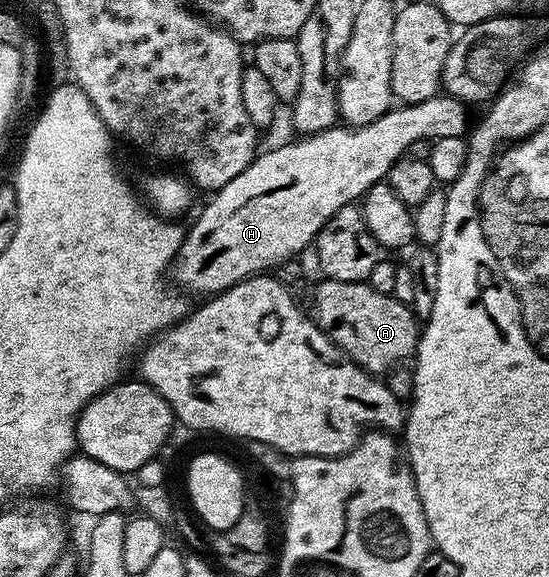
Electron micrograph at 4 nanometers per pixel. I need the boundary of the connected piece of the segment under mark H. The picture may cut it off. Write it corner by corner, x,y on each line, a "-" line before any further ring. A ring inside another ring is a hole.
438,94
418,104
394,107
371,124
334,126
322,132
302,135
297,138
301,140
281,144
270,152
262,151
251,162
251,166
247,166
247,170
239,174
239,178
231,178
227,186
212,193
208,197
209,205
198,214
193,225
188,225
185,241
173,257
172,283
190,297
208,298
219,292
226,292
249,276
268,273
273,270
269,268
287,263
292,256
299,255
308,244
310,247
316,241
323,226
327,226
329,219
339,209
360,201
371,186
382,183
396,160
408,153
411,142
464,137
471,128
468,110
470,109
464,100
448,94

